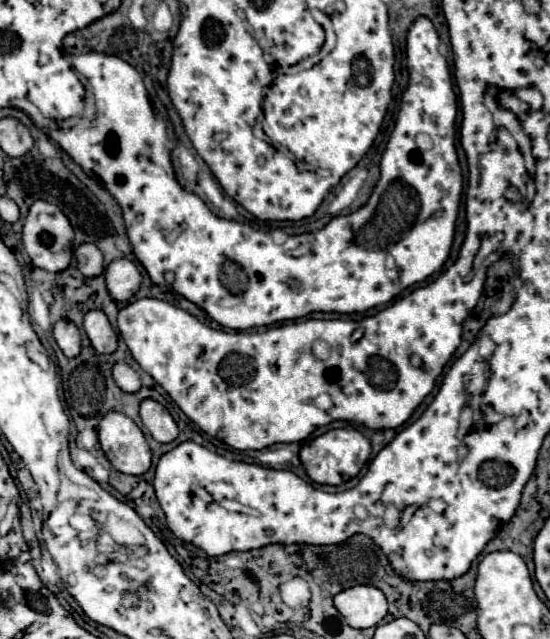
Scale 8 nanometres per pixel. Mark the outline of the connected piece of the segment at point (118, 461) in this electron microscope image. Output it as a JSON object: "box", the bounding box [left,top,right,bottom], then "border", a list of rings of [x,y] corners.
{"box":[98,412,152,476],"border":[[[108,412],[98,426],[100,444],[110,464],[132,476],[144,474],[152,464],[152,454],[142,430],[120,412]]]}

